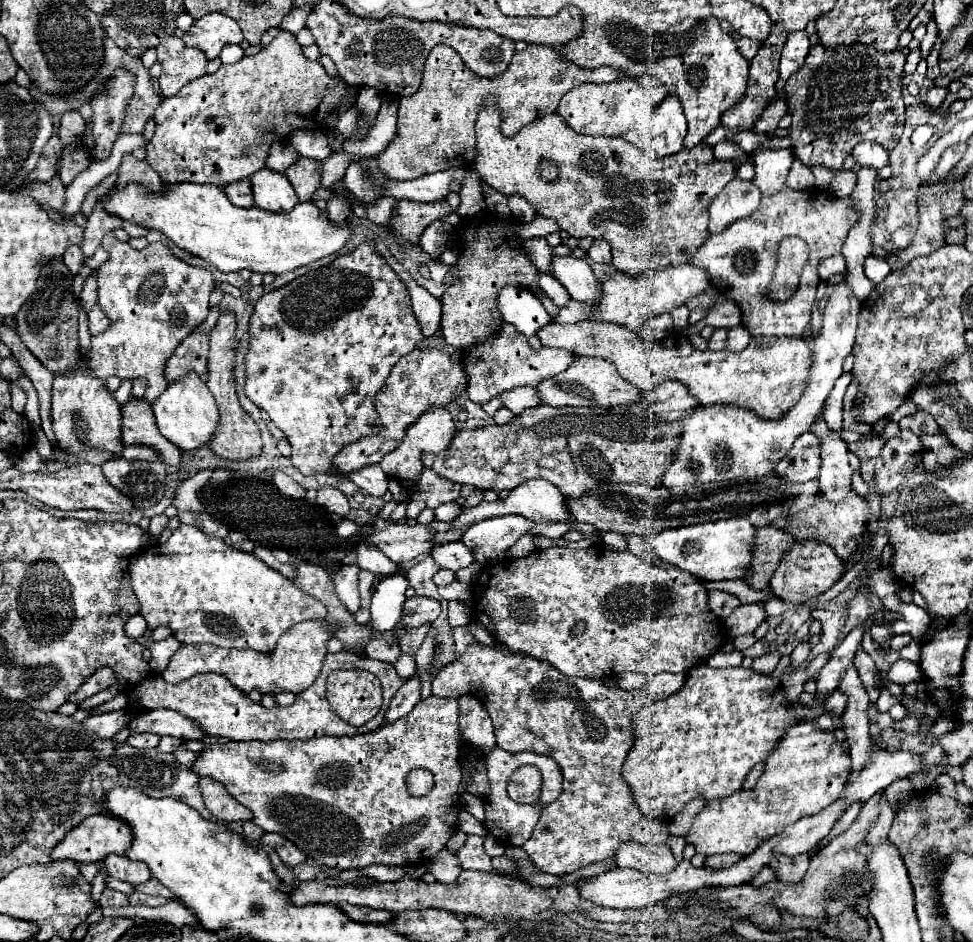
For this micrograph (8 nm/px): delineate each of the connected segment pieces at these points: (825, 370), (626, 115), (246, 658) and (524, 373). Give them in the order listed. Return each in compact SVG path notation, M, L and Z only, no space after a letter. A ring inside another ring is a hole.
M845 283L837 285L823 313L823 329L811 341L813 365L805 395L781 419L757 419L753 411L737 407L697 407L695 413L683 423L681 449L667 475L663 475L663 485L667 489L679 489L687 485L701 485L707 481L729 481L737 477L759 479L763 475L769 475L781 461L781 457L787 453L787 449L791 449L793 441L799 435L807 433L811 425L817 421L817 415L821 413L827 395L831 393L835 381L843 373L843 359L851 353L851 347L855 343L859 311L861 301L855 297L851 287Z
M623 79L617 83L585 83L571 89L559 103L557 113L581 135L601 135L601 137L621 137L629 129L635 129L655 111L655 103L647 91L635 79Z
M305 621L293 625L279 639L275 651L271 653L259 653L253 649L224 649L213 645L181 645L171 657L163 679L167 683L181 683L199 673L219 673L225 675L243 693L249 693L253 689L261 693L301 693L317 679L327 655L327 641L333 637L333 633L333 627L329 627L329 623L325 621Z
M503 323L501 331L497 335L493 335L491 341L477 343L477 345L465 349L463 363L467 365L467 371L469 371L467 395L473 403L485 405L493 397L501 395L503 391L523 387L523 385L535 387L541 381L565 371L573 361L575 361L575 357L561 351L561 349L547 349L547 347L541 347L539 351L531 349L527 343L527 337L523 333L519 333L509 323Z

